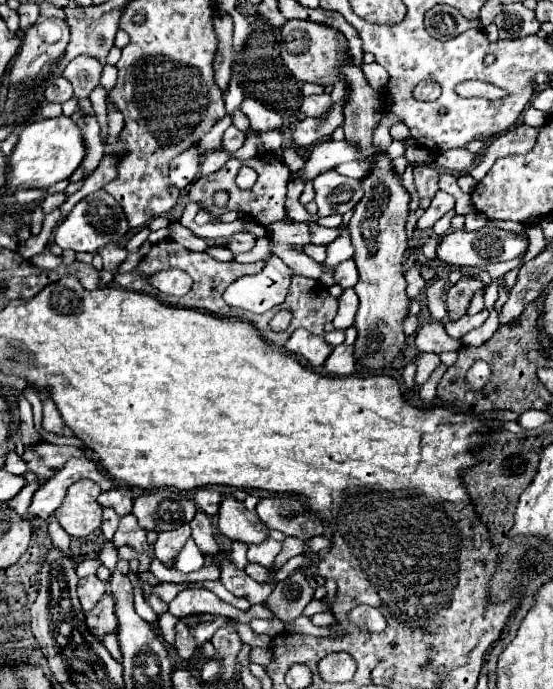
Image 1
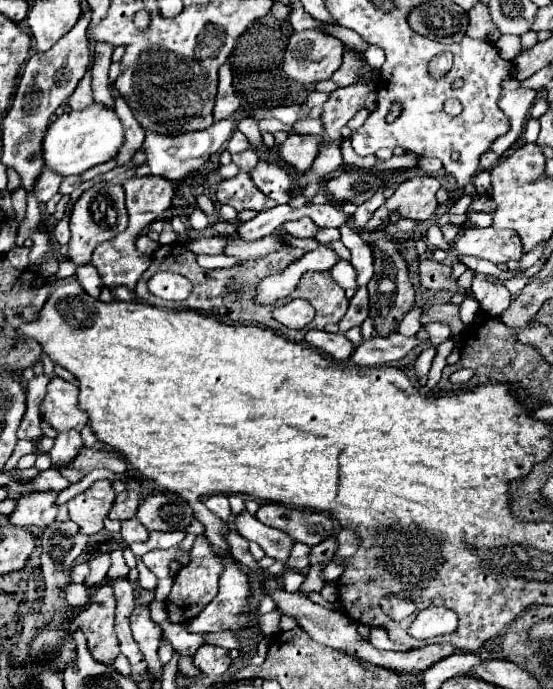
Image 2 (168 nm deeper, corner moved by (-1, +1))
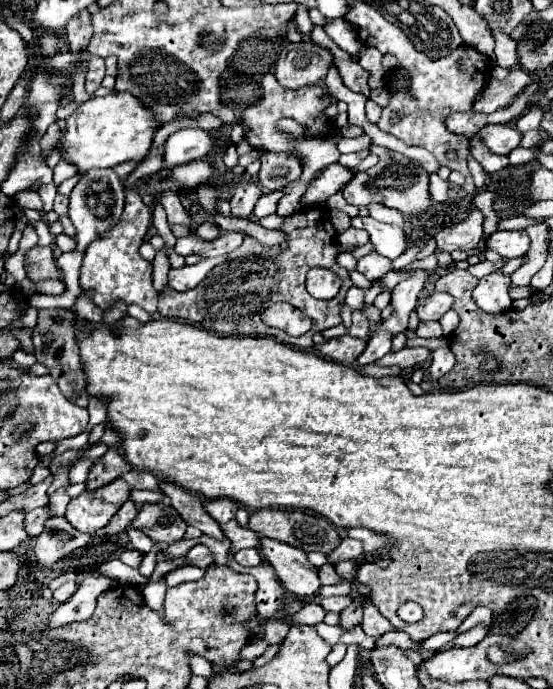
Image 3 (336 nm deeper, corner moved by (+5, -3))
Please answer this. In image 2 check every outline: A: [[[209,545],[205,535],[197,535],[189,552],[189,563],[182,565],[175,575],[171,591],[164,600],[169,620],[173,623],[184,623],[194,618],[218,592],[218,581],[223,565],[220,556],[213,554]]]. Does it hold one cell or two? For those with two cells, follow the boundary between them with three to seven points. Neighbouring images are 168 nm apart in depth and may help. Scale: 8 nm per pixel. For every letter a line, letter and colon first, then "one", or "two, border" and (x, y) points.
A: one

